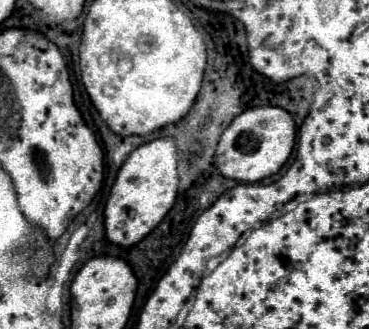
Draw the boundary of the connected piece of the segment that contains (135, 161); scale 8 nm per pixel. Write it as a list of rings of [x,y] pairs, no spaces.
[[[170,139],[150,141],[130,153],[120,167],[104,209],[106,239],[120,247],[132,247],[142,241],[172,209],[178,189],[176,149]]]

